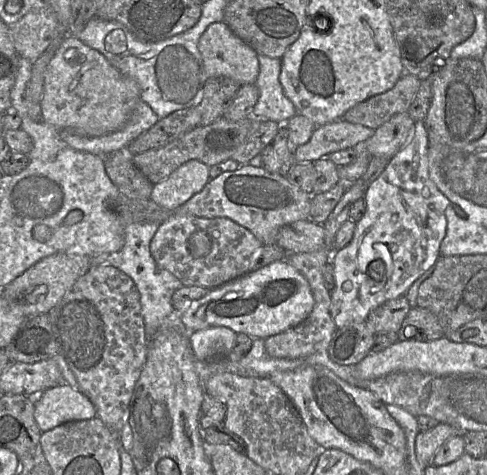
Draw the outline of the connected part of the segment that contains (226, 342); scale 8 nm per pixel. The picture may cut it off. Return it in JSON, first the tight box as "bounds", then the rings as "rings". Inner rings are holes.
{"bounds":[189,326,237,360],"rings":[[[223,326],[209,327],[190,334],[189,341],[197,360],[229,357],[237,334]]]}

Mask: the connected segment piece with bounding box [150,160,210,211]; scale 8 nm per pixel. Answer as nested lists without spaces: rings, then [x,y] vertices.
[[[190,160],[165,180],[154,184],[150,199],[169,211],[175,211],[199,193],[209,180],[209,166],[197,160]]]

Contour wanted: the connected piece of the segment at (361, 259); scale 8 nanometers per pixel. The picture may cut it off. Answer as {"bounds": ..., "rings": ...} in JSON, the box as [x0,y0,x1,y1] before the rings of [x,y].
{"bounds":[330,121,449,328],"rings":[[[424,121],[415,122],[411,140],[389,161],[382,174],[368,187],[364,199],[366,211],[356,223],[351,242],[343,249],[334,251],[335,288],[331,294],[330,313],[336,328],[352,323],[366,322],[370,312],[386,301],[406,296],[412,284],[430,268],[435,267],[440,246],[447,231],[445,215],[449,204],[429,175],[428,132]]]}

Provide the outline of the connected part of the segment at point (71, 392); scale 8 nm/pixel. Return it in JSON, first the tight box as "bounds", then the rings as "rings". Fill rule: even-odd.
{"bounds":[34,382,97,432],"rings":[[[65,382],[47,388],[35,397],[34,409],[35,421],[41,432],[49,431],[66,422],[89,420],[97,416],[96,409],[88,397]]]}

